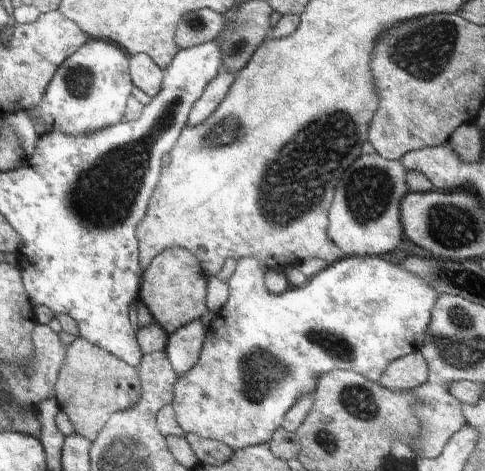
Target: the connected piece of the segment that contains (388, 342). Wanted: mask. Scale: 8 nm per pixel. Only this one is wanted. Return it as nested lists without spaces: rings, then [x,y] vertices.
[[[377,256],[343,257],[336,262],[329,263],[324,270],[311,277],[305,284],[298,288],[290,287],[282,294],[272,294],[265,287],[264,275],[267,270],[255,258],[244,257],[237,260],[235,271],[227,282],[229,284],[228,302],[225,302],[224,308],[216,313],[214,320],[207,328],[199,361],[190,370],[177,374],[173,388],[171,405],[180,428],[185,433],[194,433],[207,439],[223,442],[234,451],[252,445],[269,443],[274,431],[282,427],[282,420],[288,409],[291,409],[300,397],[314,391],[318,376],[322,373],[336,369],[354,371],[372,382],[380,382],[381,374],[385,372],[390,362],[419,349],[428,330],[432,307],[438,298],[436,291],[429,287],[422,278]]]

